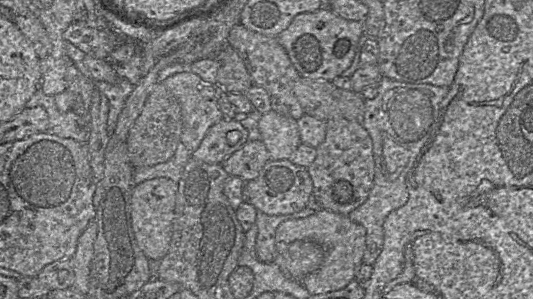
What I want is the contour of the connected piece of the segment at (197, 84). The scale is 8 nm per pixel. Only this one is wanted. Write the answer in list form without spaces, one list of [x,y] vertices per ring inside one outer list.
[[[191,71],[173,74],[162,83],[173,94],[180,105],[182,114],[180,142],[192,153],[200,146],[209,129],[224,118],[217,103],[217,85],[204,81],[200,76]]]

